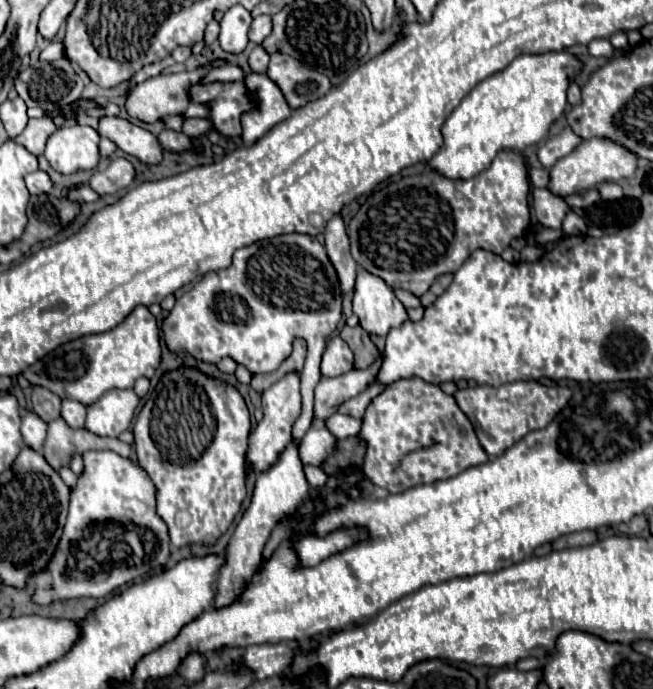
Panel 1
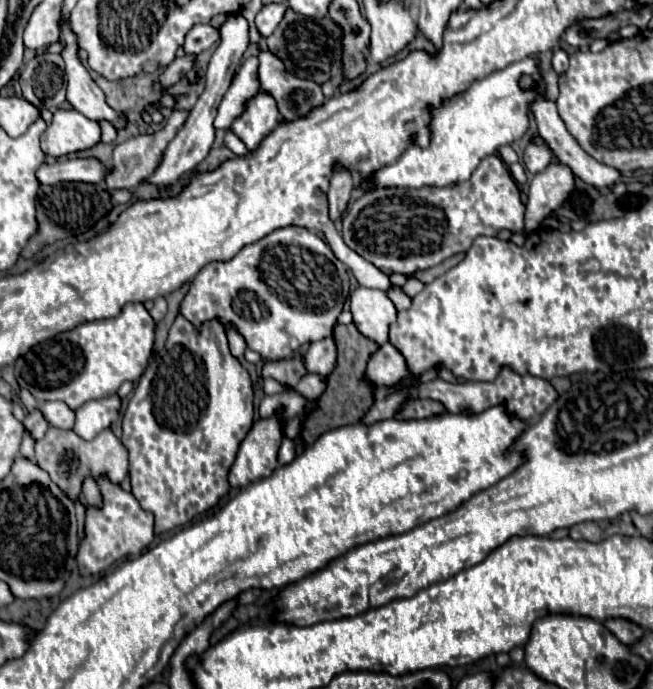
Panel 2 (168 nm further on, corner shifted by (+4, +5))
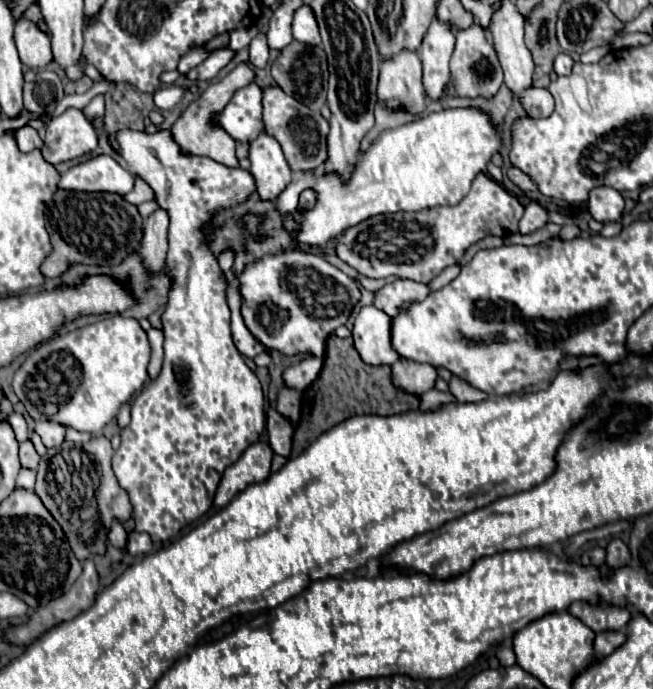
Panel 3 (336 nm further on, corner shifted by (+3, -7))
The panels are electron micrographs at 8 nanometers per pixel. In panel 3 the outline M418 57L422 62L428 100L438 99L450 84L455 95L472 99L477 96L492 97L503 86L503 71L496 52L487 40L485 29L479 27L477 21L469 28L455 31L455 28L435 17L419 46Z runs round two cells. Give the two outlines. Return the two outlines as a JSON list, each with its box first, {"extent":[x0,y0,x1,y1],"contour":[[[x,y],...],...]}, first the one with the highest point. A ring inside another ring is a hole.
[{"extent":[418,17,455,100],"contour":[[[435,17],[418,49],[418,57],[422,62],[424,90],[428,100],[438,99],[443,94],[445,87],[452,84],[449,63],[454,52],[455,41],[455,28]]]},{"extent":[449,22,503,99],"contour":[[[473,22],[469,28],[456,31],[454,52],[449,63],[452,92],[461,97],[474,99],[477,96],[492,97],[503,86],[503,71],[496,52],[487,40],[485,29]]]}]

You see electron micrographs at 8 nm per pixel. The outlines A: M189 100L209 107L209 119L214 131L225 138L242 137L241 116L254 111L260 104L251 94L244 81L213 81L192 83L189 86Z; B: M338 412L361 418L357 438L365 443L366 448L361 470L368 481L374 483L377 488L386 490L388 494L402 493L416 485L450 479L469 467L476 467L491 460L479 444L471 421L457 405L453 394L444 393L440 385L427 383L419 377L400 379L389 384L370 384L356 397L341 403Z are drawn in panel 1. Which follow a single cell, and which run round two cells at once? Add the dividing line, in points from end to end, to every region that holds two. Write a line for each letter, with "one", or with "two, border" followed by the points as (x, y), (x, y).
A: one
B: two, border (386, 384), (384, 389), (366, 405), (361, 418)

